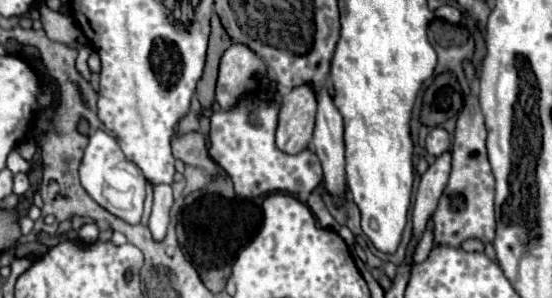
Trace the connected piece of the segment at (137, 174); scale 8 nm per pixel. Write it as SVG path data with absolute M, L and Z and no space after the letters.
M95 130L89 136L79 174L83 188L99 206L125 220L127 224L139 224L145 202L145 178L141 176L141 170L123 156L117 140L109 132Z

